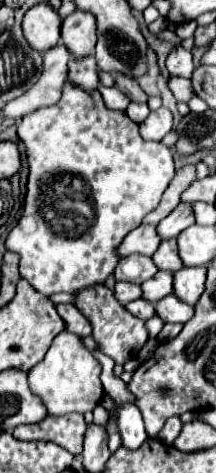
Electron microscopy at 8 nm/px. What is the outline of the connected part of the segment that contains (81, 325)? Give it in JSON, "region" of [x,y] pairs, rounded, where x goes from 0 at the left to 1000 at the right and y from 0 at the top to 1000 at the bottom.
{"region":[[[264,645],[264,662],[301,674],[310,700],[329,700],[347,708],[375,708],[375,712],[421,708],[421,683],[384,670],[375,658],[356,658],[356,649],[338,649],[338,645]]]}

